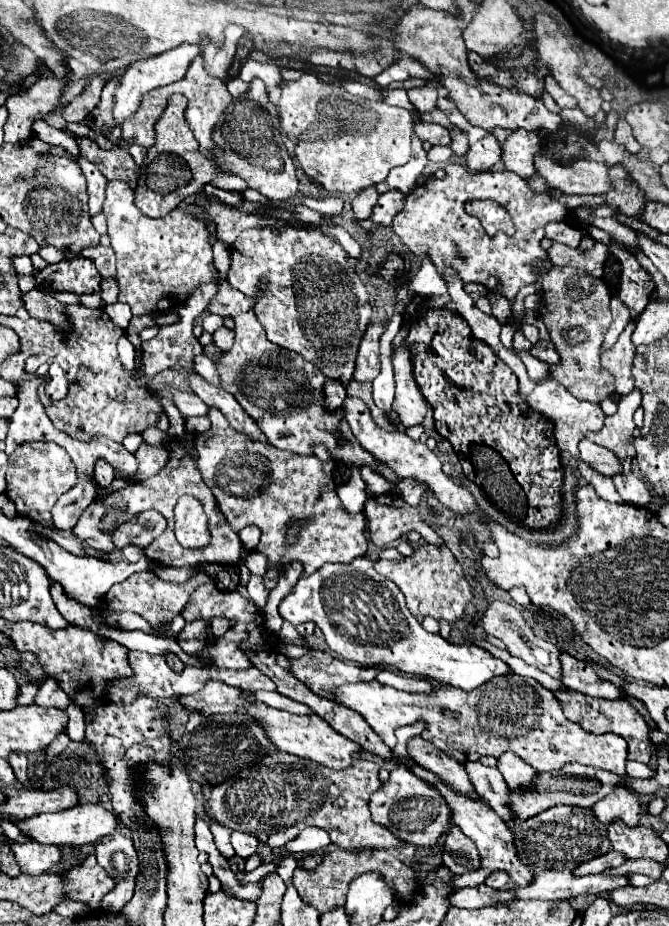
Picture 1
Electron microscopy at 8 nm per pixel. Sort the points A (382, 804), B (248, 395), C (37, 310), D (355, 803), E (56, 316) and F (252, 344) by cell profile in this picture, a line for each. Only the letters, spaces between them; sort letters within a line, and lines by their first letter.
A
B F
C E
D

